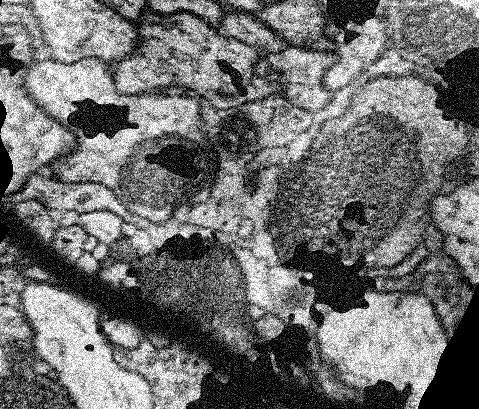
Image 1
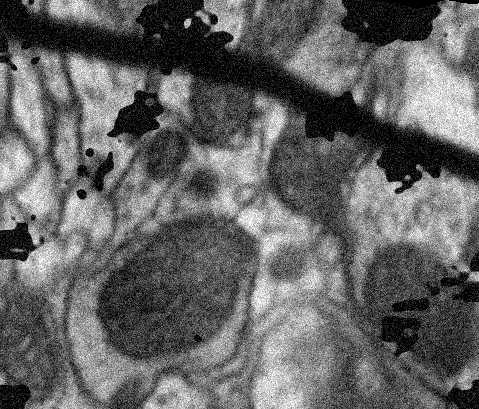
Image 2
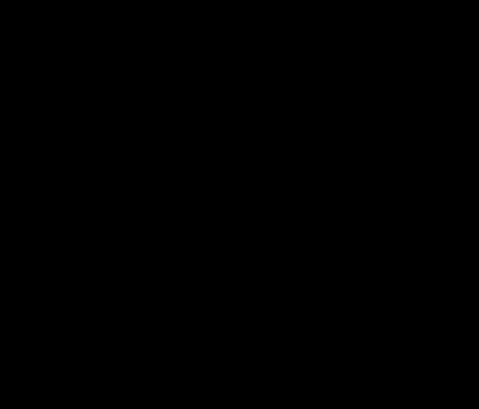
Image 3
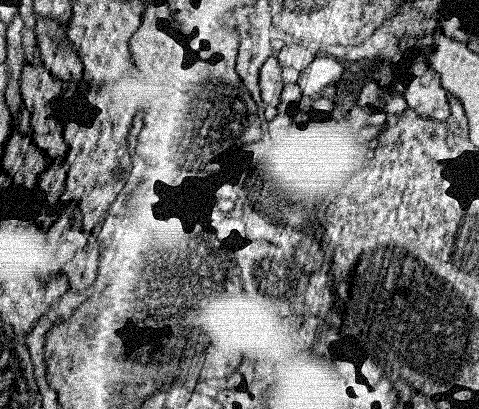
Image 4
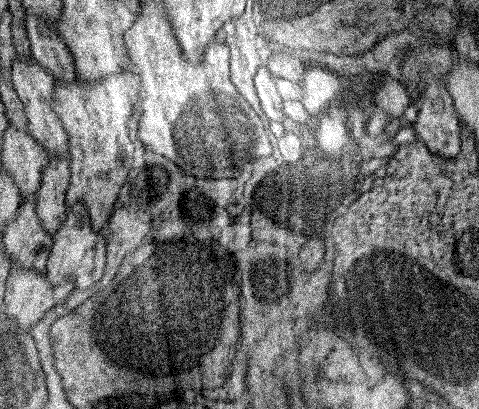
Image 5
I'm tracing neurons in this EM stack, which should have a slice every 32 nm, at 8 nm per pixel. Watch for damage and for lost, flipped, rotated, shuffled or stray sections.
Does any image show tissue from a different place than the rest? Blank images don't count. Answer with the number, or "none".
none

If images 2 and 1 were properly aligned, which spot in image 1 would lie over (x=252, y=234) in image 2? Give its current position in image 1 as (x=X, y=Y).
(x=274, y=255)

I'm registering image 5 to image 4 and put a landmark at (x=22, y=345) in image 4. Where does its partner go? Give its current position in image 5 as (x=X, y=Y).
(x=27, y=332)

